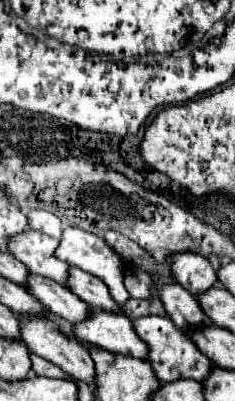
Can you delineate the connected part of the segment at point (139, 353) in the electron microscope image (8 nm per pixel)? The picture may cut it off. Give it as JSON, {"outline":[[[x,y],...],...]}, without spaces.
{"outline":[[[101,310],[91,312],[85,322],[73,326],[73,334],[83,342],[113,354],[125,354],[141,360],[147,360],[149,356],[149,346],[145,346],[145,342],[137,336],[125,314],[107,314]]]}

